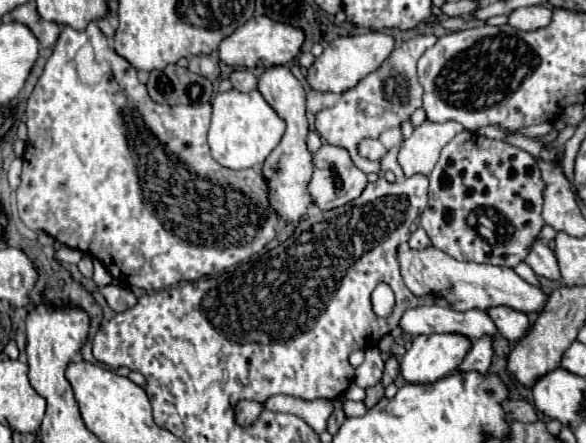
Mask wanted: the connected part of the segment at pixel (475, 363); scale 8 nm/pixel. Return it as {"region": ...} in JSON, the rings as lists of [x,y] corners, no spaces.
{"region":[[[482,337],[472,341],[470,351],[466,353],[464,361],[460,363],[460,367],[456,371],[466,373],[466,371],[476,371],[476,373],[486,373],[492,361],[492,339],[490,337]]]}

